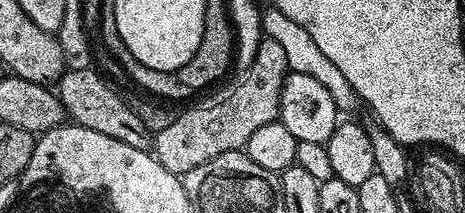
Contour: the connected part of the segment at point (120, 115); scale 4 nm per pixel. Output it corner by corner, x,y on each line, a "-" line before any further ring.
94,69
83,71
67,70
57,79
57,93
59,102
63,106
63,113
76,126
84,126
95,132
101,132
115,140
121,140
121,144
129,144
138,150
144,149
149,142
149,132
133,116
129,104
125,104
122,93
115,90
99,74
94,74

